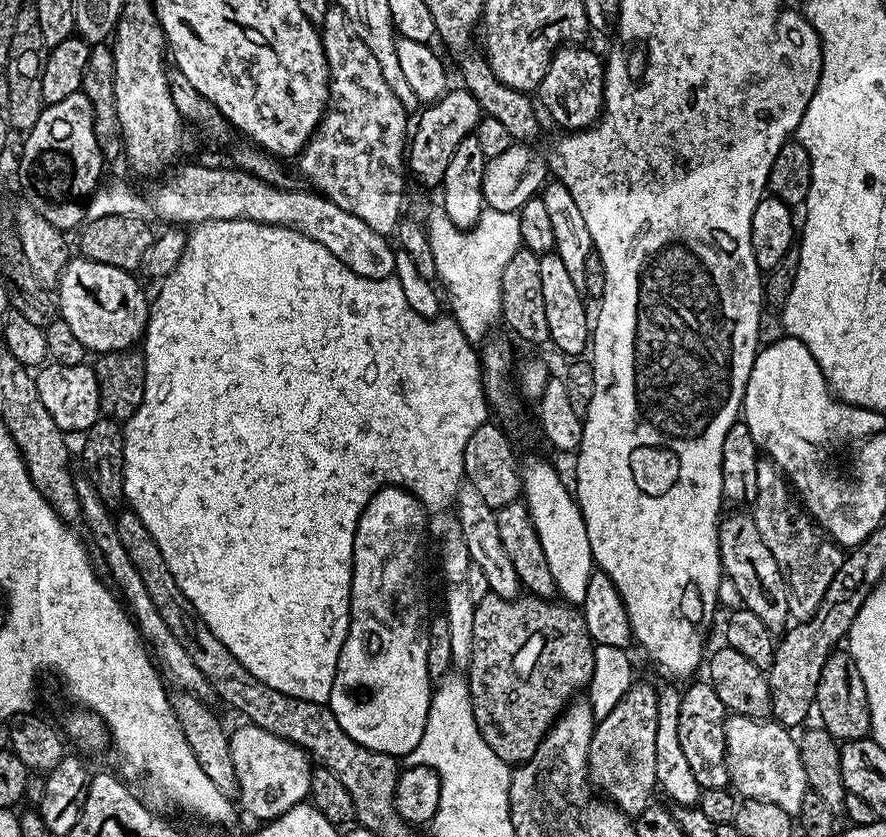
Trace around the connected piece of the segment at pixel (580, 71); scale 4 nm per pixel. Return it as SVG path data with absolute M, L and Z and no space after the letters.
M588 46L558 49L538 89L539 107L543 111L545 108L553 122L561 124L564 130L591 128L604 110L604 66L605 61L601 57L599 60Z

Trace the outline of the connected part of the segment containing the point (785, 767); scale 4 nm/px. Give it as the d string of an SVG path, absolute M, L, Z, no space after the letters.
M729 715L726 722L726 754L731 787L741 797L774 802L774 806L782 806L782 810L790 814L799 813L802 798L809 790L806 770L802 770L800 746L789 729L763 719Z

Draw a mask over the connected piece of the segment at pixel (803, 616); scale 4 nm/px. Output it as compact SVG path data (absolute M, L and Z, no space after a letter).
M761 459L758 466L758 490L750 508L762 540L774 556L788 584L789 614L793 621L809 620L826 594L826 586L842 566L845 553L841 545L826 538L815 520L804 511L785 475L771 460Z

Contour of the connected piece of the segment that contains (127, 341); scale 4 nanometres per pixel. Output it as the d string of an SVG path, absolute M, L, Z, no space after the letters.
M83 258L69 259L62 270L58 285L58 316L74 330L78 342L82 342L85 350L92 354L106 352L126 352L141 343L148 327L149 297L144 297L140 284L135 280L131 271L118 266L106 266L102 262L94 262Z

